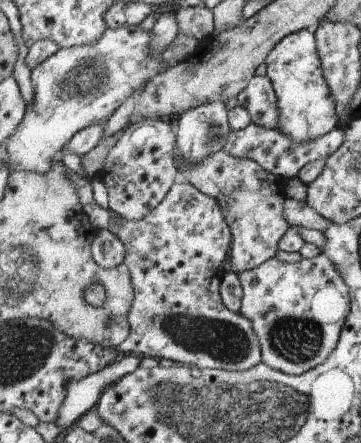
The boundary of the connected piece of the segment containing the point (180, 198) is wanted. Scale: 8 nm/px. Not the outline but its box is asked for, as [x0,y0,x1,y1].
[69,170,264,371]

